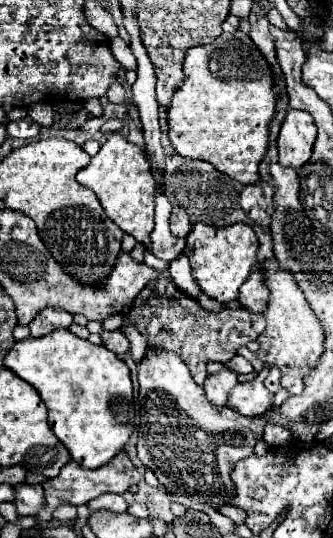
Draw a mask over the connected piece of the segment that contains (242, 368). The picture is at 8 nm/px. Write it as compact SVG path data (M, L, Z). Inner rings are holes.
M235 356L233 360L229 360L229 362L227 362L227 366L229 366L229 368L233 368L237 374L249 374L249 372L253 372L251 362L247 362L243 356Z

